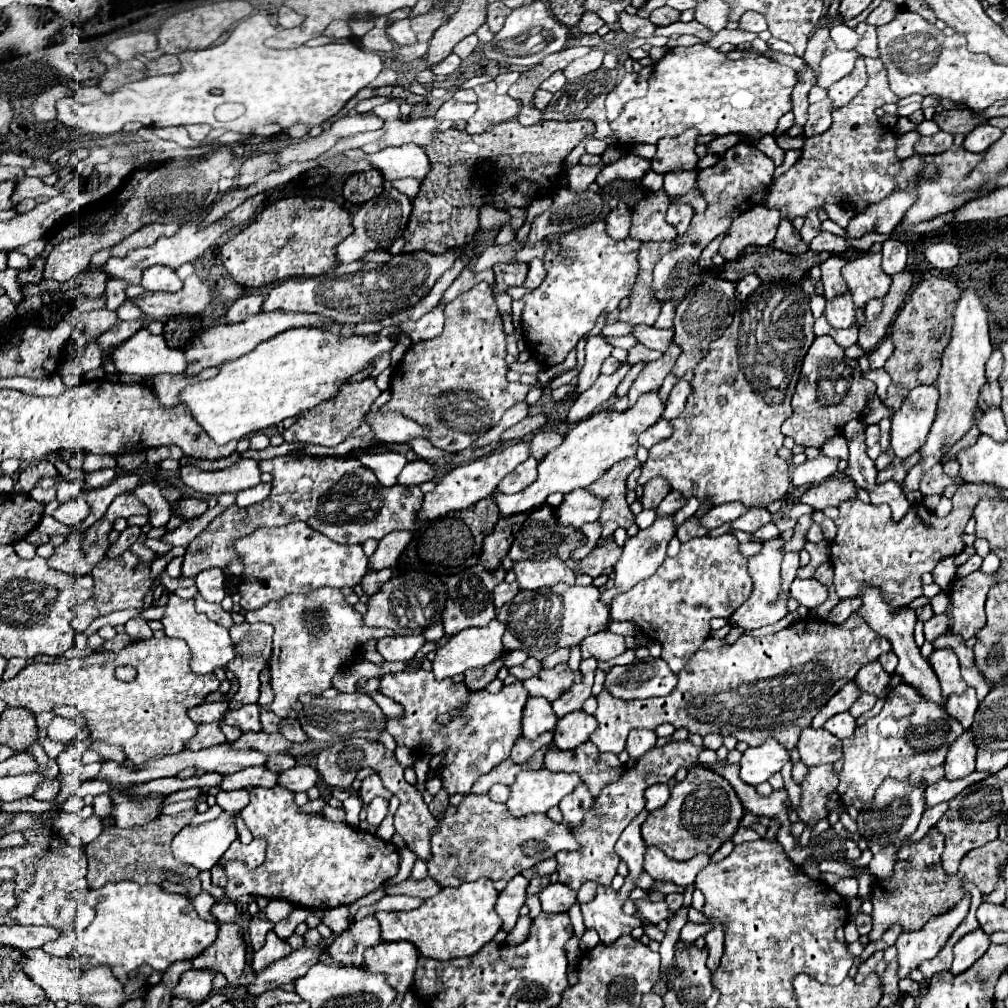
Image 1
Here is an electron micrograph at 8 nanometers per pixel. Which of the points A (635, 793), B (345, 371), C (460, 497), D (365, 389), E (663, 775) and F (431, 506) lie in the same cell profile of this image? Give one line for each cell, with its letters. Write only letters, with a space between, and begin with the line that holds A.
A E
B
C F
D

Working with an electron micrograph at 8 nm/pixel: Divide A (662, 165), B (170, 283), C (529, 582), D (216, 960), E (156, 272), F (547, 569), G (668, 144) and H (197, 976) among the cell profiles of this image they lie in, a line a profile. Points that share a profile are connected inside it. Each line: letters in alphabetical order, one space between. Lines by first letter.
A G
B E
C F
D
H

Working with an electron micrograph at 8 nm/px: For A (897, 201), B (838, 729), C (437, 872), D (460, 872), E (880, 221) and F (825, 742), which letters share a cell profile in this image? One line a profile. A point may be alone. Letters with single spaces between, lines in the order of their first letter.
A E
B
C D
F

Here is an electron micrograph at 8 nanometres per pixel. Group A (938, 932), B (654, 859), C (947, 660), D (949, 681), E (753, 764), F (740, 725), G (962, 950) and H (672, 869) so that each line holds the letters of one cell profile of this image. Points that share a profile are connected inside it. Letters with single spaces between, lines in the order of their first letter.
A
B H
C D
E
F
G

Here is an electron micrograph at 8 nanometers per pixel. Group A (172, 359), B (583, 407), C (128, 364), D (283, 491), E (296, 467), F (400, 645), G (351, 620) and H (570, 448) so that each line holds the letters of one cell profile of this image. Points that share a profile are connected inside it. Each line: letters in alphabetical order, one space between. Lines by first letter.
A C
B
D E
F
G
H

